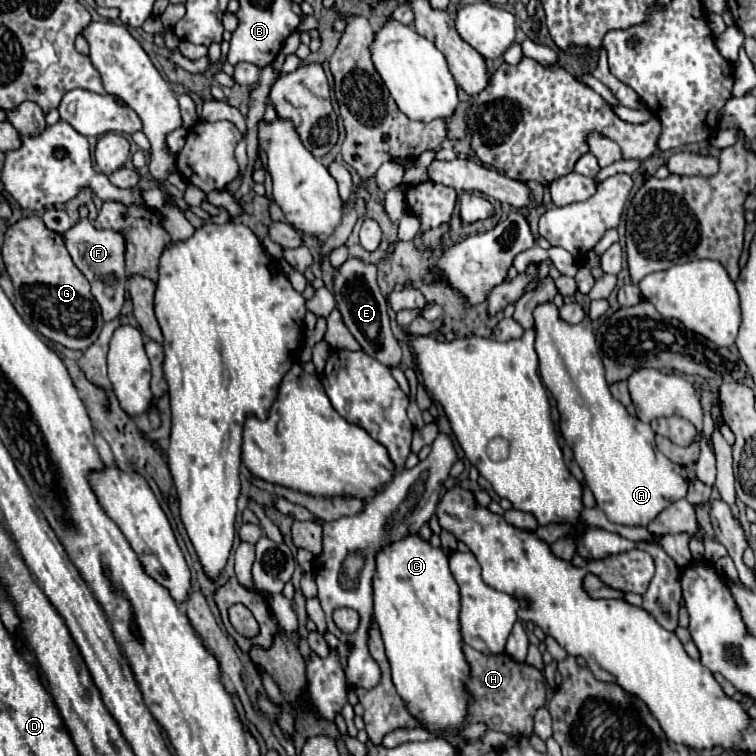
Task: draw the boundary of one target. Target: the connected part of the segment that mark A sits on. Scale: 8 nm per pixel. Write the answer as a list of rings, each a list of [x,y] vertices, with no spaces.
[[[545,302],[537,304],[533,320],[541,380],[557,400],[561,434],[585,474],[585,484],[591,484],[597,508],[605,512],[609,522],[645,528],[661,510],[685,498],[687,470],[657,452],[651,426],[629,416],[625,406],[611,396],[589,318],[581,324],[565,324],[559,308],[553,302]]]

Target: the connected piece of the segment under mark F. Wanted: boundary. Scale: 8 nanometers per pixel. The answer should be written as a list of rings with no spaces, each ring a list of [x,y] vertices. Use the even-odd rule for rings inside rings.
[[[83,206],[79,210],[81,220],[67,230],[65,244],[67,250],[75,262],[75,266],[85,274],[85,278],[91,284],[91,294],[101,306],[101,314],[105,322],[111,322],[113,318],[119,316],[123,302],[125,302],[125,288],[127,288],[127,278],[125,278],[125,240],[119,232],[113,230],[97,230],[93,224],[87,220],[87,208]]]

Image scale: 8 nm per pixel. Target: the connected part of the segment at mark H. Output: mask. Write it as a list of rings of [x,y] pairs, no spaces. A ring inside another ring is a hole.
[[[465,646],[465,656],[471,666],[471,680],[467,682],[471,696],[467,722],[485,722],[491,730],[511,736],[531,736],[533,716],[537,708],[545,706],[547,702],[543,674],[525,662],[513,660],[507,654],[483,654],[471,646]]]

